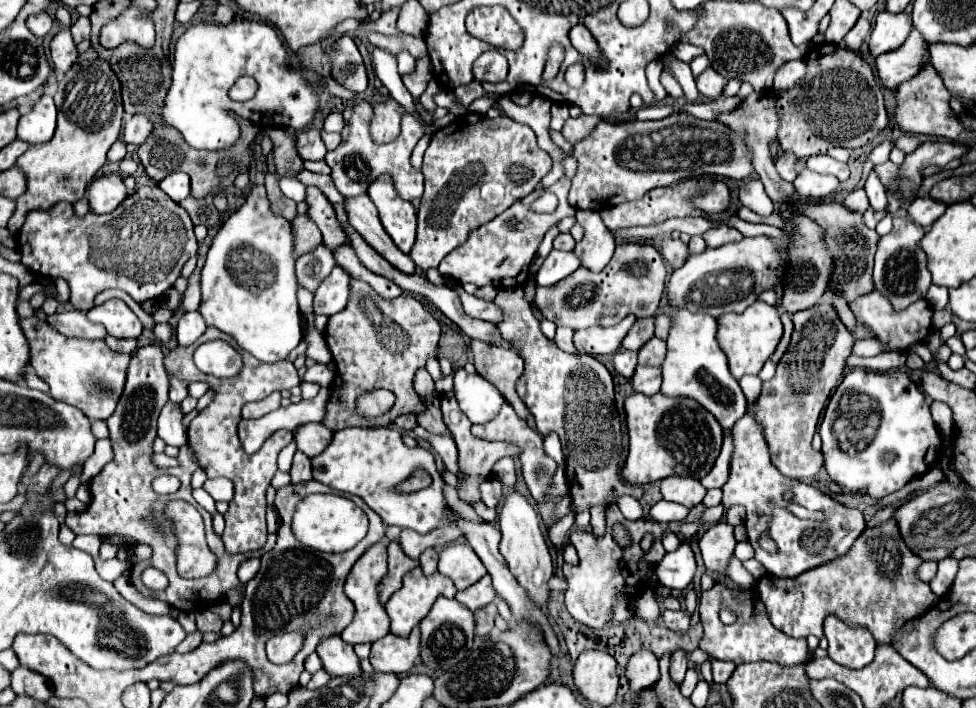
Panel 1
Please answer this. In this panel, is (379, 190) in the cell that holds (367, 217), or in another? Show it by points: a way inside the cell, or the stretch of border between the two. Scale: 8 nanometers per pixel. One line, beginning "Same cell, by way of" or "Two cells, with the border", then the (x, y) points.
Two cells, with the border (367, 194), (376, 205), (384, 230), (404, 254), (409, 254)

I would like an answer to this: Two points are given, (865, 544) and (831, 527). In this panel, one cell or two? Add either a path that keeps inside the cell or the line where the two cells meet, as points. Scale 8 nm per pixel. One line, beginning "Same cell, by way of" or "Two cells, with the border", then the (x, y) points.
Two cells, with the border (768, 573), (778, 576), (778, 578), (795, 578), (816, 566), (821, 566), (835, 560), (838, 556), (843, 556), (848, 552), (856, 538), (867, 527)

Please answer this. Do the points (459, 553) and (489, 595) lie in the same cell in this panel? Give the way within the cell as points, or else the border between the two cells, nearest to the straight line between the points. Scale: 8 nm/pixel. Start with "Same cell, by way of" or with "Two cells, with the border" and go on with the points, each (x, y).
Two cells, with the border (457, 591), (465, 590), (468, 586), (475, 584), (487, 573)

